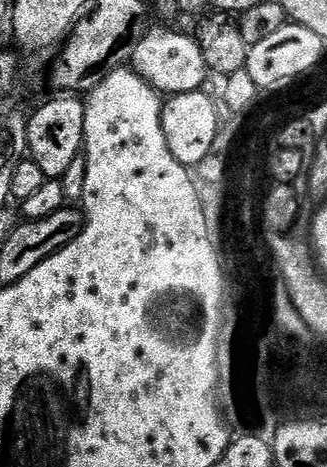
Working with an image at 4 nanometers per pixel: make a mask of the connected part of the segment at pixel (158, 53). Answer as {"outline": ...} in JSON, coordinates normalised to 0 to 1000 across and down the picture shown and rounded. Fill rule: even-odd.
{"outline":[[[511,51],[486,54],[498,56],[465,54],[446,64],[401,107],[398,148],[498,206],[621,193],[621,173],[633,167],[633,150],[639,152],[639,126],[621,118],[609,81],[569,73],[560,64],[520,64]]]}

